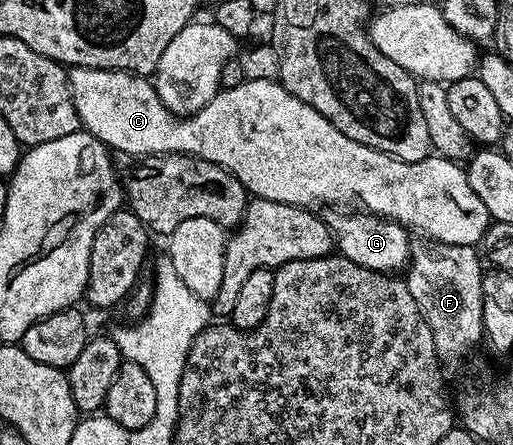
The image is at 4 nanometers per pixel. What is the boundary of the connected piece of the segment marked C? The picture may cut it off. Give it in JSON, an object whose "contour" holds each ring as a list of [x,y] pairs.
{"contour":[[[75,66],[68,71],[69,86],[73,90],[73,103],[75,104],[75,112],[79,112],[79,120],[82,127],[88,133],[95,135],[100,142],[104,142],[109,147],[110,151],[121,154],[137,154],[136,156],[148,156],[151,154],[190,154],[196,158],[207,160],[211,164],[219,164],[227,172],[231,172],[245,186],[246,191],[253,198],[266,198],[272,202],[282,202],[283,204],[291,204],[292,206],[303,206],[306,208],[316,207],[316,202],[326,202],[327,205],[333,206],[329,208],[349,208],[354,202],[354,207],[360,208],[362,211],[378,214],[380,218],[389,218],[392,222],[399,222],[402,226],[410,231],[416,232],[418,235],[424,236],[426,239],[442,242],[443,244],[451,244],[452,246],[471,246],[476,247],[480,243],[481,237],[485,234],[485,230],[489,227],[490,217],[489,212],[479,196],[475,194],[469,176],[464,165],[455,163],[450,158],[442,158],[440,156],[430,156],[423,160],[415,160],[414,162],[404,162],[398,158],[393,158],[389,154],[379,152],[375,148],[371,148],[367,144],[359,144],[355,140],[351,140],[351,136],[343,136],[343,132],[339,132],[339,128],[335,128],[335,124],[331,124],[331,120],[327,120],[319,112],[315,112],[315,108],[311,108],[307,104],[303,104],[303,100],[299,100],[295,96],[291,96],[291,92],[287,92],[281,87],[280,81],[277,80],[246,80],[239,84],[238,87],[230,90],[218,89],[217,95],[203,107],[199,112],[188,116],[178,116],[173,114],[163,104],[163,100],[159,100],[157,90],[153,86],[152,81],[148,77],[140,74],[133,74],[130,70],[104,70],[103,68],[87,68],[86,66]]]}

